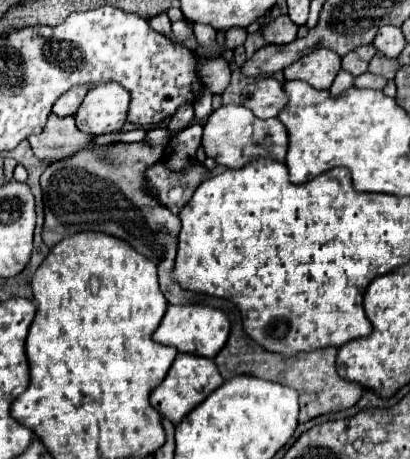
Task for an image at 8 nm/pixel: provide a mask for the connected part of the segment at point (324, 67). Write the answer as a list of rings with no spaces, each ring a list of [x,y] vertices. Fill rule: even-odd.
[[[315,49],[283,69],[285,79],[301,79],[315,89],[329,89],[341,69],[341,57],[329,49]]]

